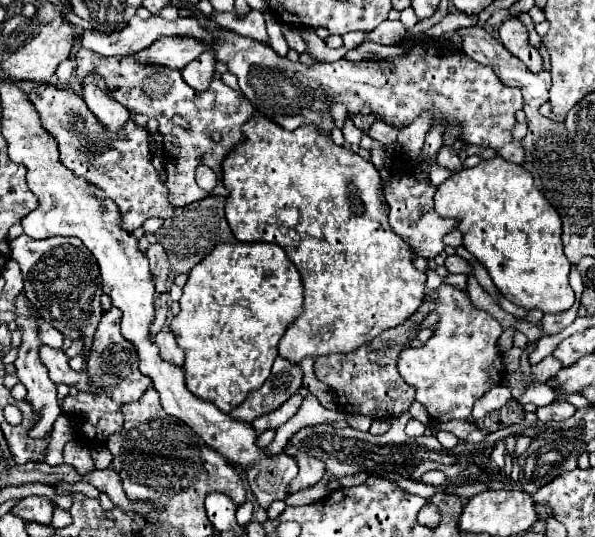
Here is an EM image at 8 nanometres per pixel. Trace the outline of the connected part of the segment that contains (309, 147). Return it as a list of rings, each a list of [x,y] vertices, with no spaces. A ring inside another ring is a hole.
[[[260,116],[260,118],[250,118],[246,124],[242,124],[242,134],[244,134],[244,142],[236,144],[222,162],[222,182],[224,182],[226,188],[230,188],[230,194],[228,194],[226,206],[224,206],[226,220],[228,220],[228,224],[230,224],[238,242],[270,242],[270,244],[276,242],[280,248],[284,248],[288,258],[298,268],[298,272],[302,276],[302,284],[304,284],[304,308],[302,308],[302,314],[298,316],[298,320],[294,320],[286,328],[282,340],[278,344],[280,356],[286,358],[286,360],[292,360],[294,364],[300,364],[306,356],[316,356],[318,358],[318,356],[326,356],[326,354],[332,354],[332,352],[352,352],[352,350],[360,348],[362,344],[370,342],[382,330],[394,328],[394,326],[402,324],[408,316],[412,316],[424,300],[426,274],[422,274],[414,268],[410,246],[398,234],[394,234],[390,224],[388,224],[386,200],[382,196],[382,178],[380,178],[378,170],[374,168],[374,164],[360,158],[350,148],[336,146],[326,134],[320,134],[320,130],[314,124],[302,124],[294,132],[288,132],[282,126],[274,124],[274,120],[270,120],[266,116]]]

